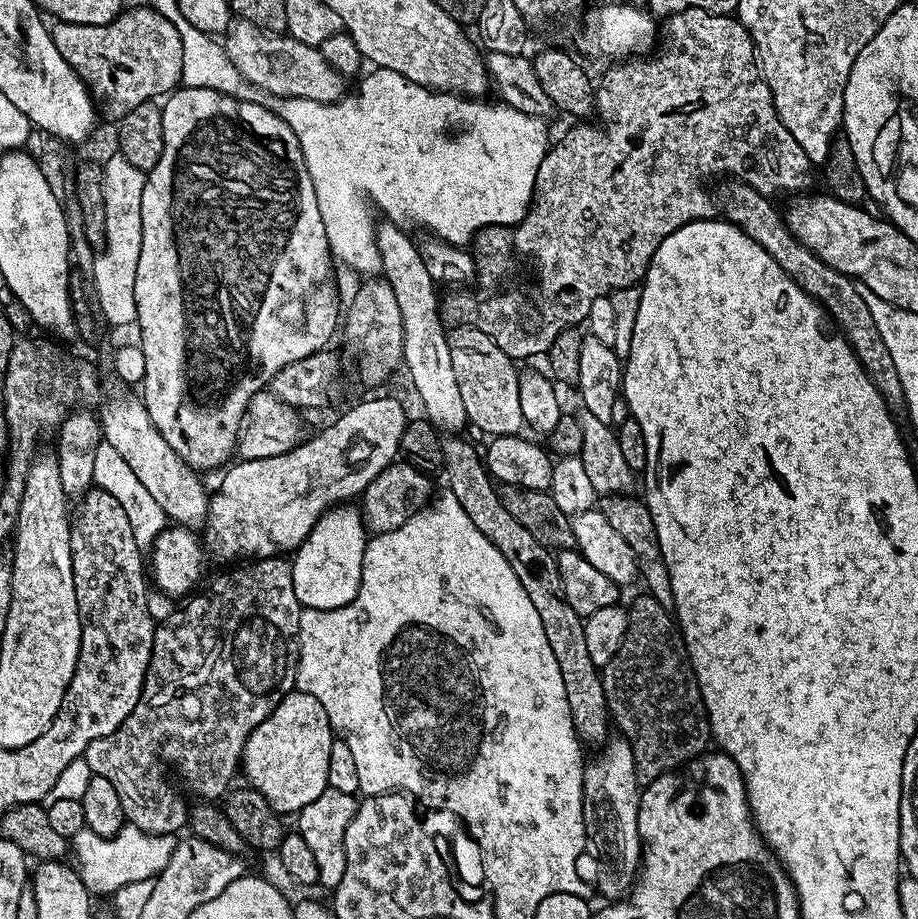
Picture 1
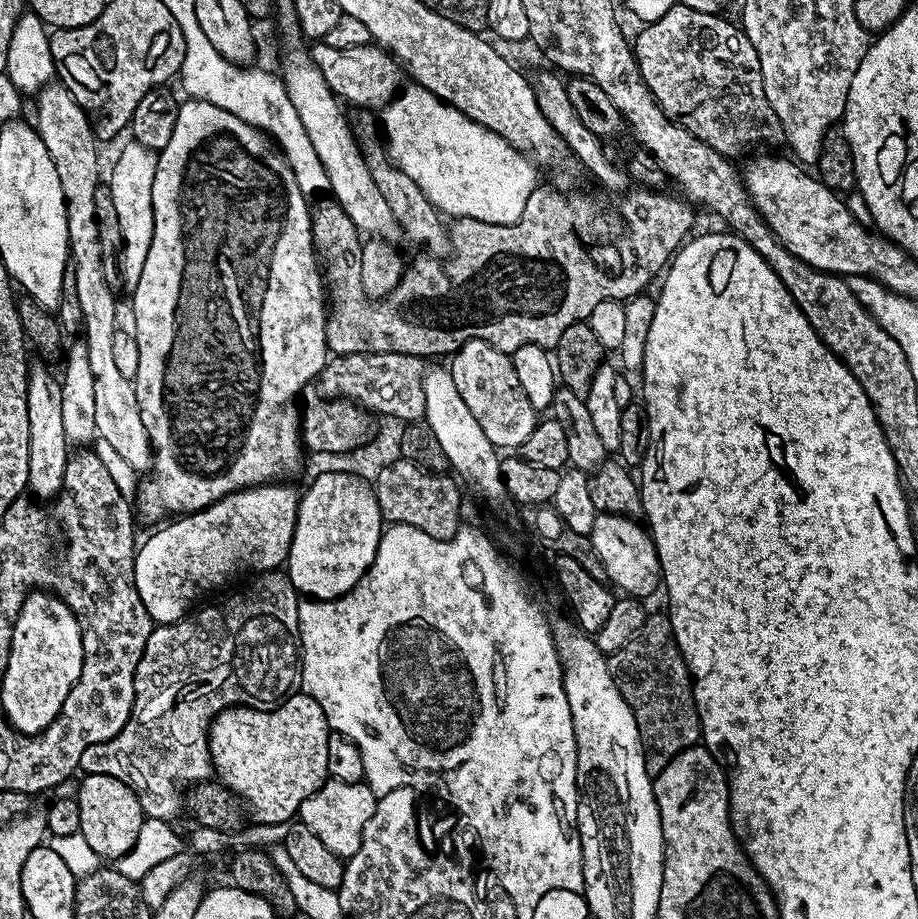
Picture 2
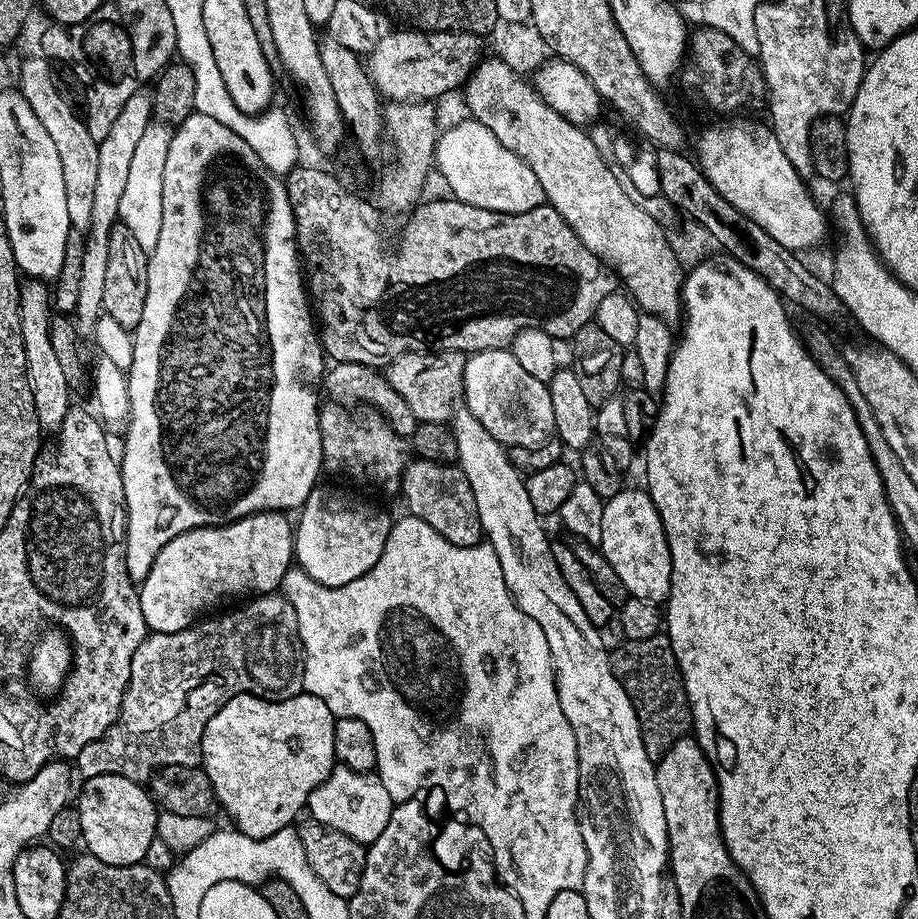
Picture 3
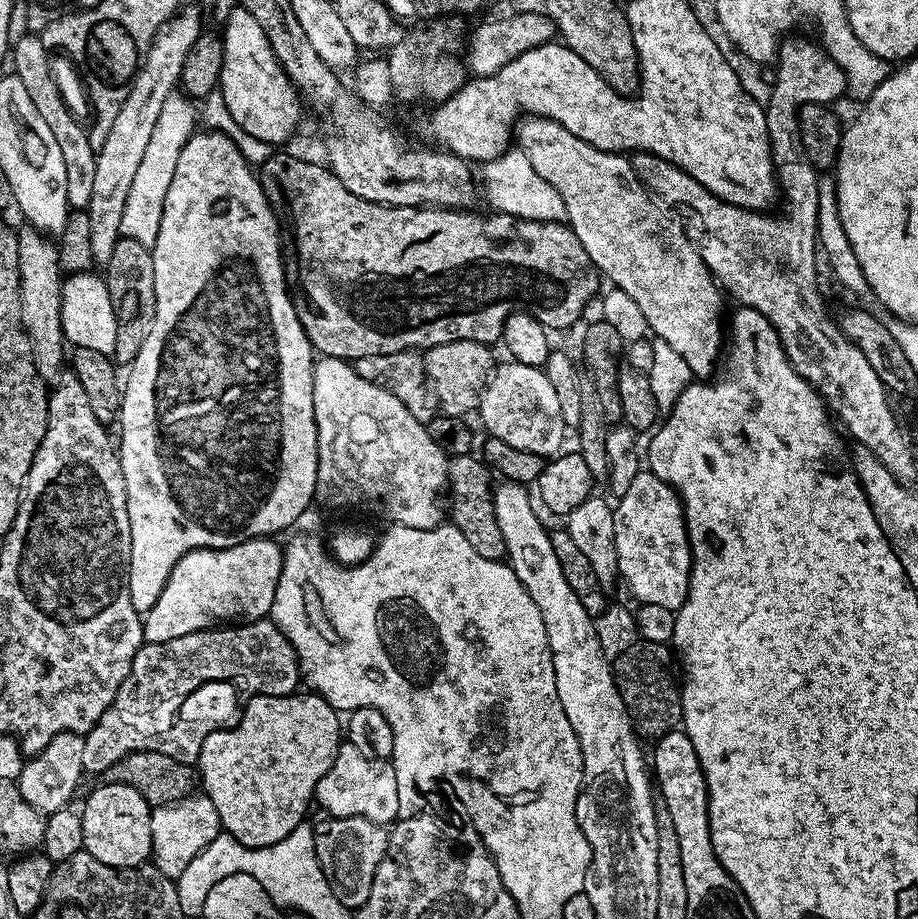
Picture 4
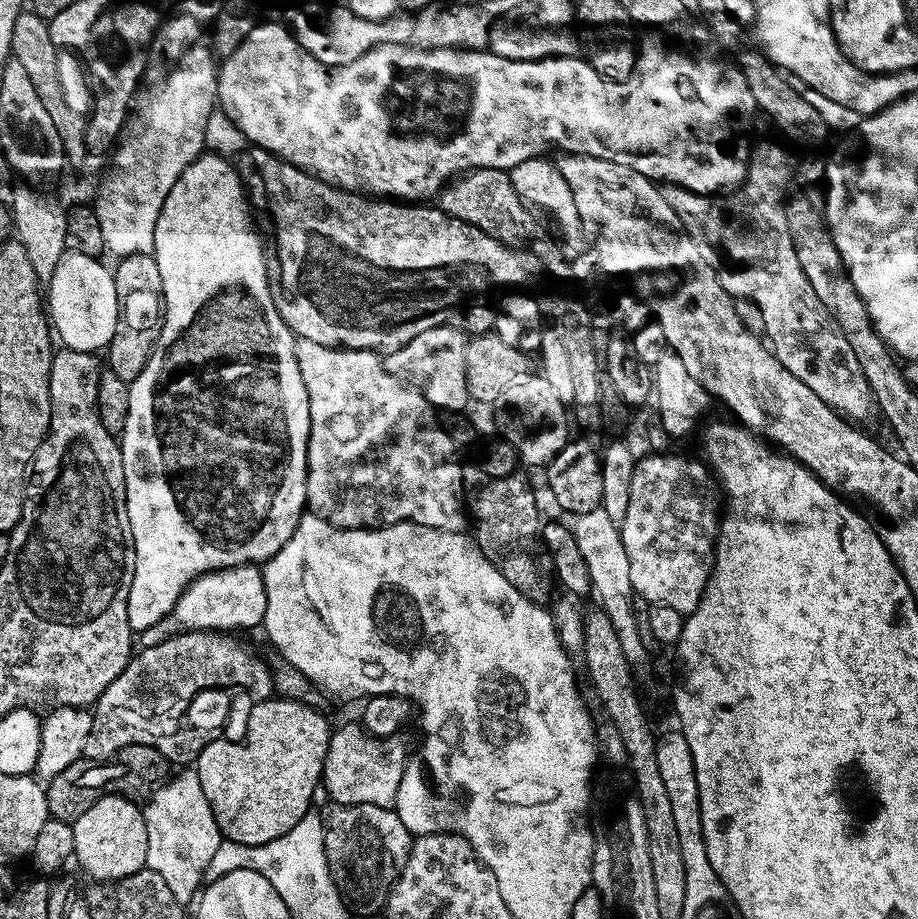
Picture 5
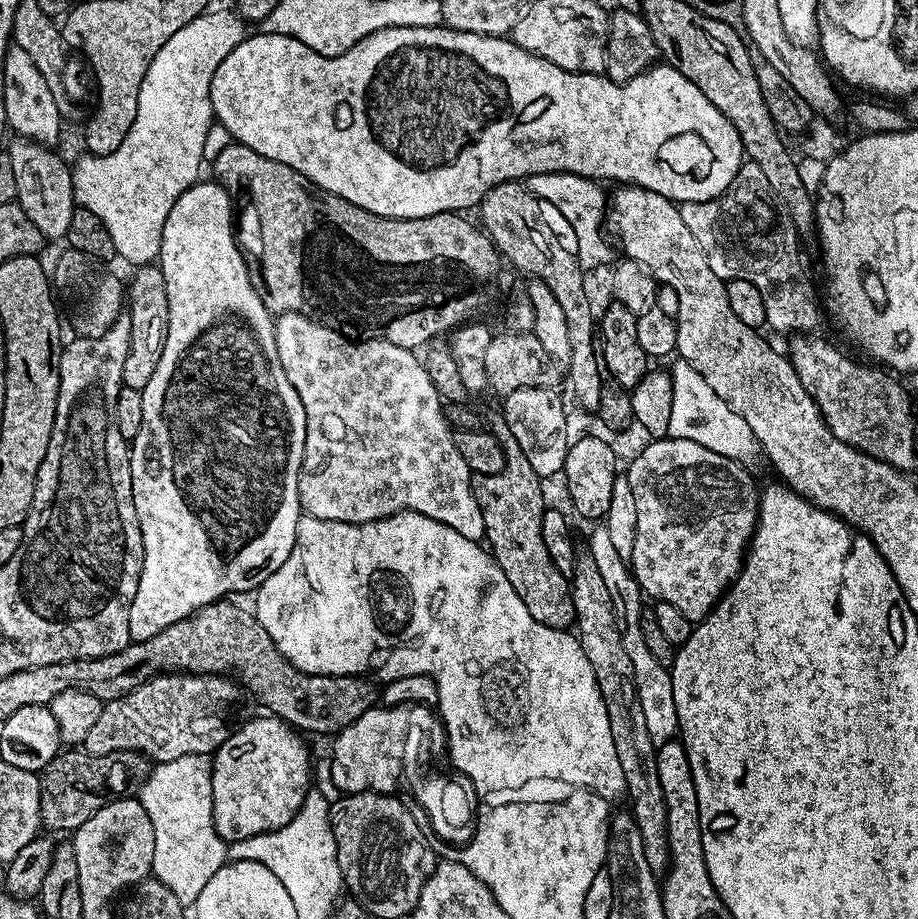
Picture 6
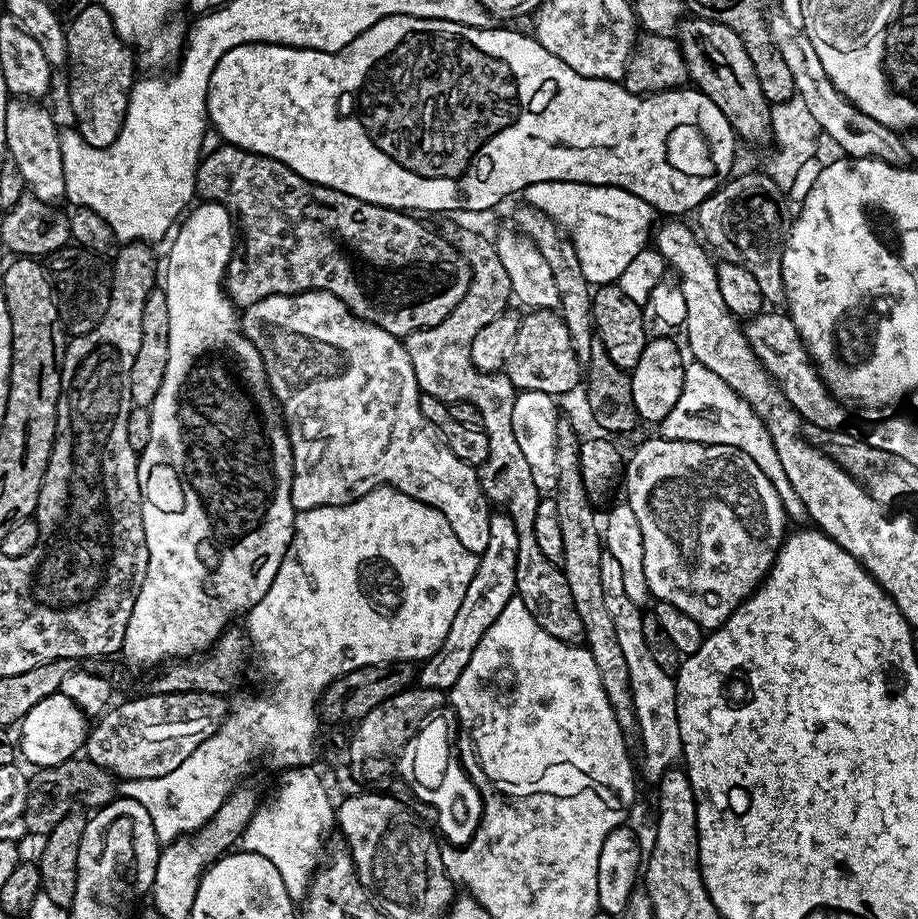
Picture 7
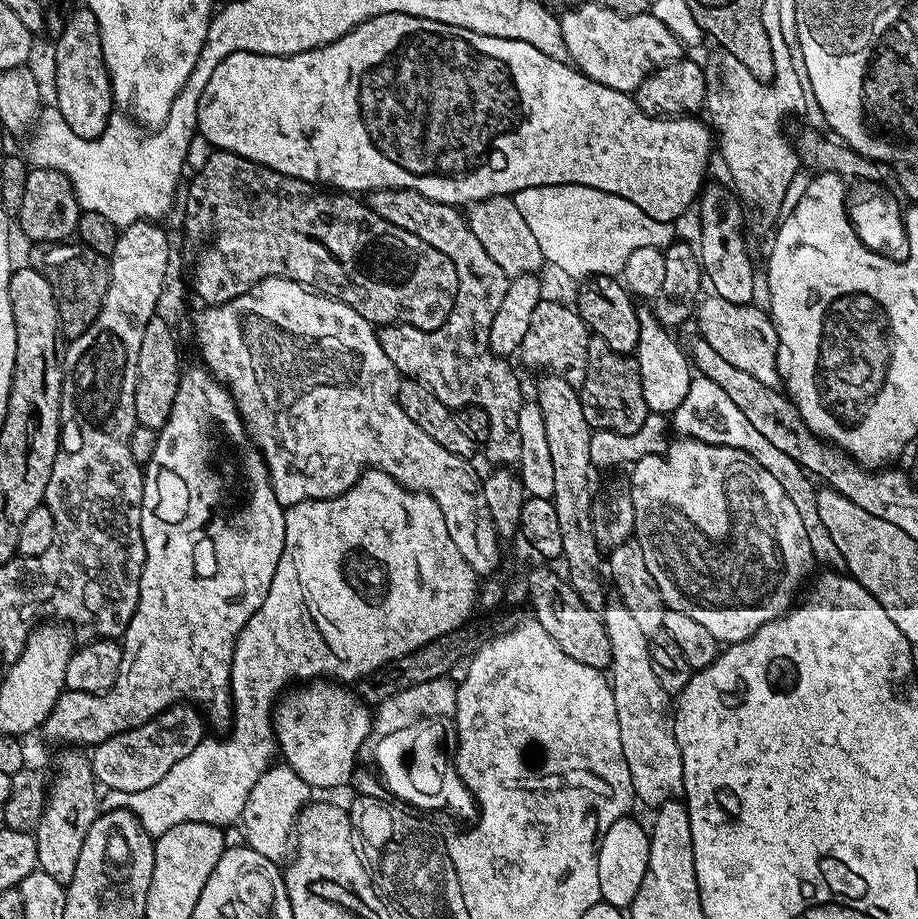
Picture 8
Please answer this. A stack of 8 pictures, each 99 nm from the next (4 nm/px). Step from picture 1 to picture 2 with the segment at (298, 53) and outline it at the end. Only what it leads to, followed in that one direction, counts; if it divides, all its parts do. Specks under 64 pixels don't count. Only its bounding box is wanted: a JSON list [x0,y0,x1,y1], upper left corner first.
[310,42,401,108]

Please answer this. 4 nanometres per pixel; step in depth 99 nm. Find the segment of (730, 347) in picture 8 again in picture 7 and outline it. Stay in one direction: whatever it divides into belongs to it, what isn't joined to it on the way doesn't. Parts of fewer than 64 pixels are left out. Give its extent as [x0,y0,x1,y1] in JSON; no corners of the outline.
[743,310,845,430]

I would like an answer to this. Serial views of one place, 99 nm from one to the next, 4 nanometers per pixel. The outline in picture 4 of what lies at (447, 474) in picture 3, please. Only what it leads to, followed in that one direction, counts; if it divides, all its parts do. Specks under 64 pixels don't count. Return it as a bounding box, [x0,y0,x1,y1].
[446,454,506,560]

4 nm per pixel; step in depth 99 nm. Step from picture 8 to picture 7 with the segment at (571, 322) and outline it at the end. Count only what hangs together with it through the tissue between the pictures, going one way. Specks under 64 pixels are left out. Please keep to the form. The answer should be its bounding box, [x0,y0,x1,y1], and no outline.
[502,310,584,398]

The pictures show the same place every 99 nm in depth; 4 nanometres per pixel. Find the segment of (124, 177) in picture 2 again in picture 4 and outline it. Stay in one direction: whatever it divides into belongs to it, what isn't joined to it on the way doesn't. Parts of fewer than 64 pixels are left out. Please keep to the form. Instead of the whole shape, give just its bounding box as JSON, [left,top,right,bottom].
[120,94,198,249]

